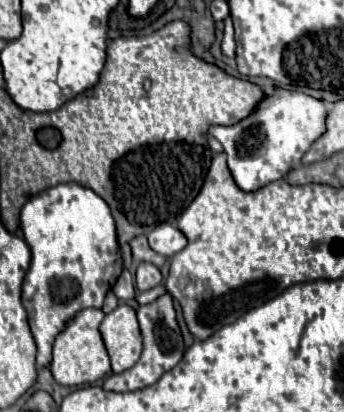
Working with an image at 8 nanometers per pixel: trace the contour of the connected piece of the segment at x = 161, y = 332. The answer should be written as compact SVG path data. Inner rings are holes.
M169 292L161 294L157 300L145 304L145 306L139 306L137 308L137 320L139 320L141 334L143 334L143 354L133 368L129 368L121 374L107 376L103 382L105 390L131 392L131 390L139 390L139 388L145 388L149 384L155 384L161 378L161 374L171 370L183 358L185 344L183 344L183 336L181 336L181 330L177 324L175 302L173 302L173 296Z

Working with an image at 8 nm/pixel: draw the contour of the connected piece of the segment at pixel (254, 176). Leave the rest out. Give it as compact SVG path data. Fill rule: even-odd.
M275 86L255 104L255 110L245 120L235 126L211 126L209 134L221 142L237 186L251 192L285 178L291 168L299 166L311 144L325 134L325 116L327 106L323 100Z

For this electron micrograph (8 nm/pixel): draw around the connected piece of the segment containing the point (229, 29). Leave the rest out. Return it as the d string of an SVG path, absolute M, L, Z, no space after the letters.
M231 18L225 20L225 34L223 34L223 42L221 42L221 52L229 58L235 56L235 36L233 36L233 24Z

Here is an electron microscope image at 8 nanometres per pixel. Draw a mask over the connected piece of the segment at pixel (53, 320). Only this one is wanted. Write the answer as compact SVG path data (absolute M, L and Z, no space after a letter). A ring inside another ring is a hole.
M75 182L57 184L53 188L47 188L35 194L21 210L21 230L25 234L25 242L31 248L31 266L23 282L23 306L29 314L29 326L37 342L37 366L47 366L51 362L53 340L63 330L65 322L83 308L103 306L103 298L107 290L115 284L117 276L123 270L123 260L121 260L117 234L115 234L115 222L113 222L109 206L93 190L81 188ZM61 288L69 288L69 292L73 294L59 298Z

